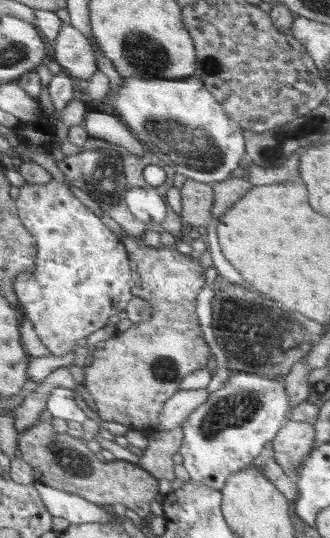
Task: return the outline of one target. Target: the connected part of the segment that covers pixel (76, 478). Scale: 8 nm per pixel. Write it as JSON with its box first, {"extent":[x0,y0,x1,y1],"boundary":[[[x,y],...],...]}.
{"extent":[18,411,159,519],"boundary":[[[42,411],[39,421],[19,438],[18,448],[21,458],[31,465],[33,477],[49,487],[78,495],[91,503],[128,507],[145,519],[149,517],[149,504],[159,496],[159,480],[141,466],[126,460],[102,461],[91,452],[86,441],[65,433],[57,433],[53,428],[53,416]]]}

